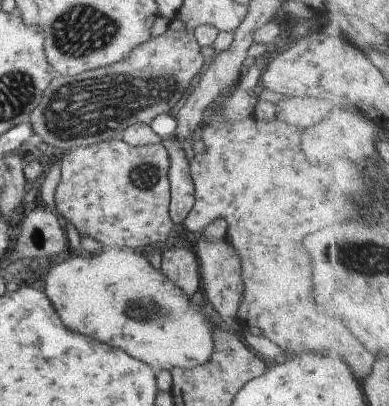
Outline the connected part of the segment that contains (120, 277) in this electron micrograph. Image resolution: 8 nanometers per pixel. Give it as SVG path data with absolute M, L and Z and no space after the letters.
M103 249L97 256L89 256L83 258L78 253L71 253L71 257L68 260L63 261L55 266L53 266L45 280L44 280L44 289L45 296L49 298L53 310L57 312L57 316L61 318L61 322L65 324L65 328L69 330L75 330L75 332L81 332L97 342L105 342L107 346L115 346L123 352L127 352L129 356L145 362L147 366L151 366L151 370L158 372L160 369L171 370L176 368L191 368L198 367L200 364L203 364L205 361L208 361L209 355L212 353L212 322L215 321L215 318L209 316L210 308L204 303L204 300L198 294L196 297L185 297L184 294L160 271L157 272L155 268L152 268L151 264L146 255L137 254L135 252L123 250L123 249Z

